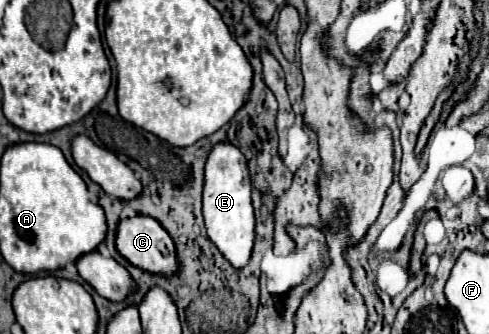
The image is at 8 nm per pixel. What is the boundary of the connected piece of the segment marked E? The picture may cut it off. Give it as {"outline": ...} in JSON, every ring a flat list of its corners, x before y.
{"outline":[[219,143,209,153,205,165,205,189,203,189,203,217,209,239,221,251,221,255,235,267,243,269,253,251,255,241,255,211,251,203,251,179,245,155,229,145]]}

